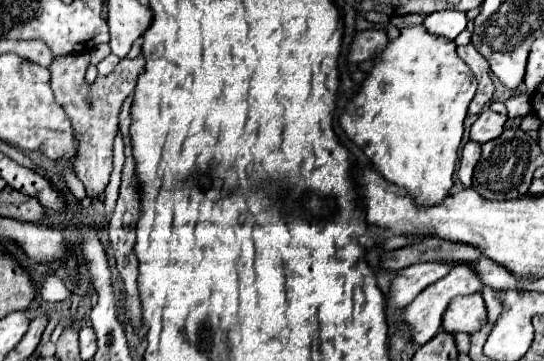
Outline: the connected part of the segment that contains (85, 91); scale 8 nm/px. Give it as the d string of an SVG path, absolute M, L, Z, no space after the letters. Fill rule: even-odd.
M68 54L68 56L58 56L52 66L52 88L56 94L58 104L66 110L66 114L72 120L72 126L80 138L78 144L78 154L74 160L74 170L76 176L82 180L82 184L88 190L88 196L96 196L108 186L108 178L112 172L112 142L118 134L118 114L124 98L134 92L138 74L144 70L144 58L124 58L116 66L116 70L106 76L106 78L96 78L92 86L84 82L84 72L90 65L90 55ZM84 98L92 98L92 104L86 104Z

